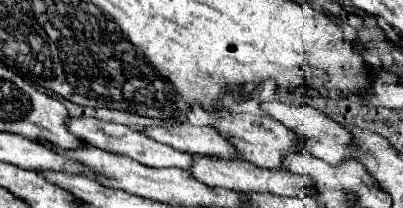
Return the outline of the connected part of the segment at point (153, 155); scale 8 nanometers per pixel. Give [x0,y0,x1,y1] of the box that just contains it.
[66,116,190,170]

